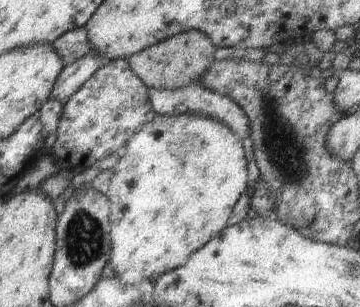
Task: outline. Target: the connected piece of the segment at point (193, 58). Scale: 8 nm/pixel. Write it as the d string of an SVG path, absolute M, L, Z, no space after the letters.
M189 30L137 52L128 59L128 62L133 73L148 88L176 90L193 82L199 83L202 75L215 61L213 54L215 50L216 47L208 35L199 30Z

